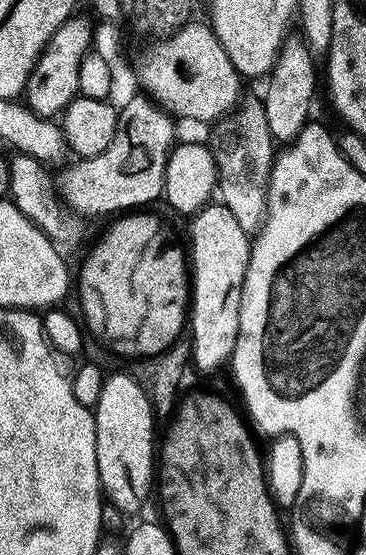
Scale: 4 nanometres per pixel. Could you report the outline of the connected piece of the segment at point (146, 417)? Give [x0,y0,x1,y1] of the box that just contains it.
[93,372,157,514]

